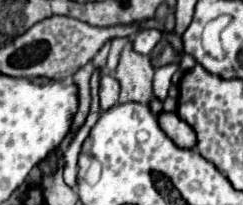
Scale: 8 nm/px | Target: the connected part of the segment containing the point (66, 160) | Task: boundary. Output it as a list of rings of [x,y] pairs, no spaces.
[[[95,71],[95,73],[92,74],[90,87],[91,107],[87,119],[85,119],[83,125],[78,130],[72,143],[65,143],[64,140],[59,147],[64,181],[73,188],[77,184],[78,157],[81,152],[83,141],[85,141],[87,135],[89,135],[89,131],[91,131],[93,125],[95,125],[97,119],[99,119],[99,71]]]

